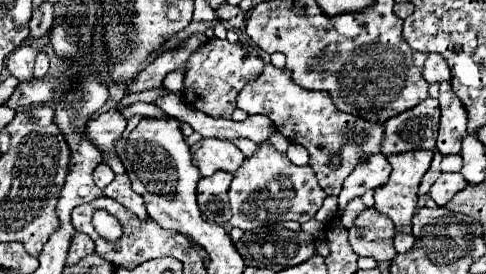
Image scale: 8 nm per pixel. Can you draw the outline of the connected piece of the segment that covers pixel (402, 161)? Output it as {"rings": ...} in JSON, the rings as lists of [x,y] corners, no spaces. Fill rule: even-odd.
{"rings":[[[415,150],[415,152],[387,156],[393,172],[391,172],[387,184],[383,184],[381,188],[375,190],[375,206],[373,208],[377,212],[389,216],[393,220],[397,232],[411,234],[411,220],[417,212],[417,200],[419,200],[419,182],[431,164],[431,158],[433,158],[433,150]]]}

